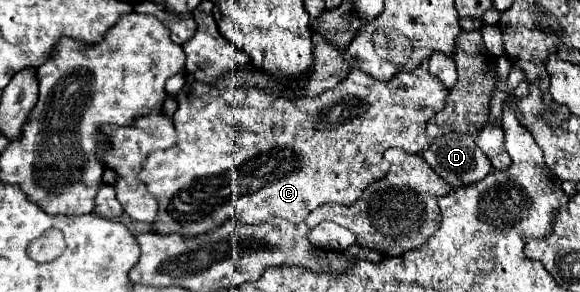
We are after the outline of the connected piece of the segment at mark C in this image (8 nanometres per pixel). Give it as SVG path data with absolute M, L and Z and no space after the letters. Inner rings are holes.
M425 63L411 73L403 71L395 75L391 81L377 81L359 69L351 69L335 89L323 91L317 97L295 99L271 95L253 85L217 89L215 85L189 79L177 93L179 107L173 115L177 143L147 155L139 173L139 179L159 203L153 233L177 233L187 239L205 235L227 219L263 223L265 219L281 217L291 223L303 223L319 205L351 205L371 181L387 173L383 157L387 149L401 147L407 153L421 153L429 147L425 123L435 111L443 109L445 99L447 89L427 71Z

